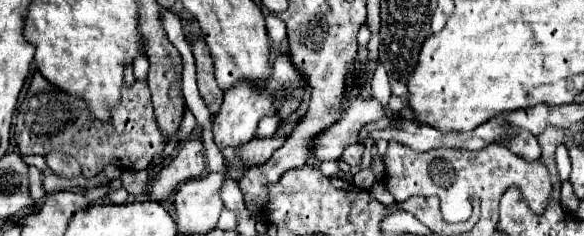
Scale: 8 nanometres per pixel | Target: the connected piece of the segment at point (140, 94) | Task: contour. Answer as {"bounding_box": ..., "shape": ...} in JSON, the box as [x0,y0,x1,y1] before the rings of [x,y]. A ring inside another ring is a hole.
{"bounding_box":[16,73,166,179],"shape":[[[40,73],[32,77],[32,85],[16,113],[16,145],[22,157],[62,151],[72,155],[82,165],[84,177],[92,179],[104,165],[116,165],[120,169],[146,169],[154,155],[160,155],[166,147],[158,125],[154,121],[154,109],[146,81],[136,81],[134,87],[122,89],[120,103],[112,109],[112,119],[106,125],[106,137],[102,139],[102,123],[86,113],[82,99],[70,97],[50,85]]]}

